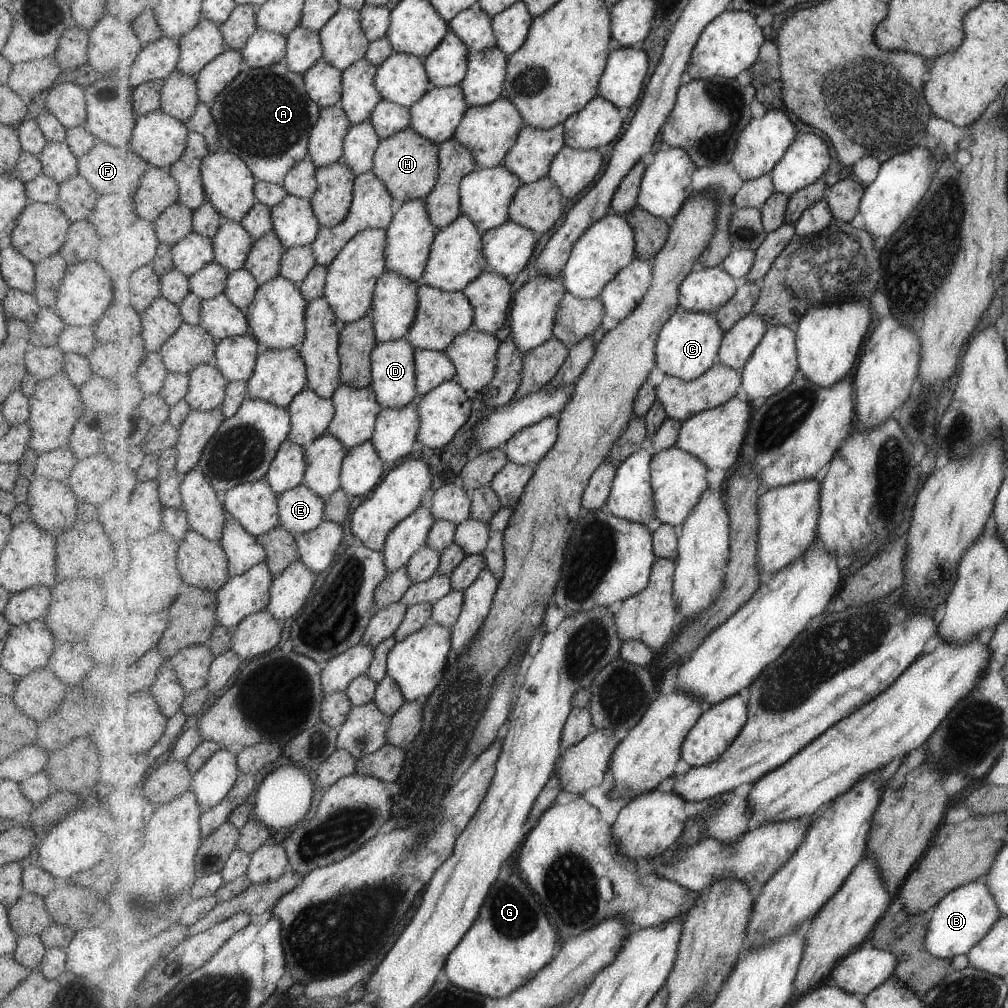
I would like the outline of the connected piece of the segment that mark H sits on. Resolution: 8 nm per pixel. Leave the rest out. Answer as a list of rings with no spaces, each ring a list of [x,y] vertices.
[[[409,127],[382,139],[374,156],[372,171],[387,185],[398,204],[426,199],[437,186],[440,171],[440,145]]]

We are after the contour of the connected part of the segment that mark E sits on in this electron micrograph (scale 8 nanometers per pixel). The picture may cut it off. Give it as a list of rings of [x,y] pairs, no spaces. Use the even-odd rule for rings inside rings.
[[[299,485],[278,498],[280,524],[295,536],[314,531],[326,520],[326,502],[312,488]]]

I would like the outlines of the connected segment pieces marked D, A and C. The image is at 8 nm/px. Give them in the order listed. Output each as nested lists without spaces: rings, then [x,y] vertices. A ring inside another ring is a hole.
[[[408,337],[379,343],[372,353],[372,376],[374,388],[383,408],[405,408],[418,400],[418,366],[416,348]]]
[[[286,59],[261,70],[248,68],[242,74],[210,105],[219,127],[222,149],[242,157],[257,180],[282,185],[287,173],[298,162],[309,158],[310,136],[319,120],[321,107],[307,94],[304,75],[293,72]]]
[[[679,305],[678,311],[659,333],[657,370],[664,372],[665,376],[679,377],[686,381],[697,380],[720,362],[724,336],[722,325],[714,314],[691,312]]]

